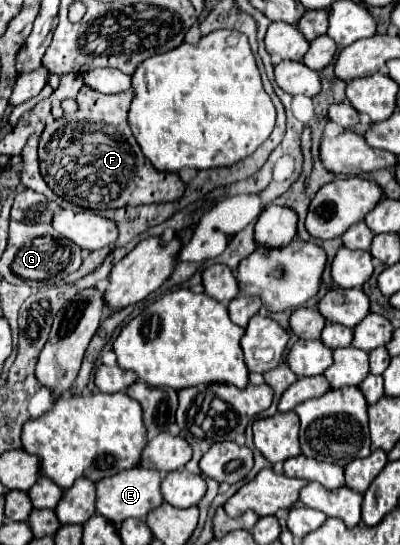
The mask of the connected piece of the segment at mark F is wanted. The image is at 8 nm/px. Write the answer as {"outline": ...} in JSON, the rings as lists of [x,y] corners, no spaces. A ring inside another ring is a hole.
{"outline":[[[82,87],[76,97],[78,111],[46,125],[38,145],[38,161],[42,179],[58,197],[94,211],[166,203],[182,197],[184,183],[178,173],[168,175],[156,171],[140,151],[126,121],[132,97],[132,89],[106,95],[90,87]],[[98,127],[110,127],[112,133],[102,135]]]}

